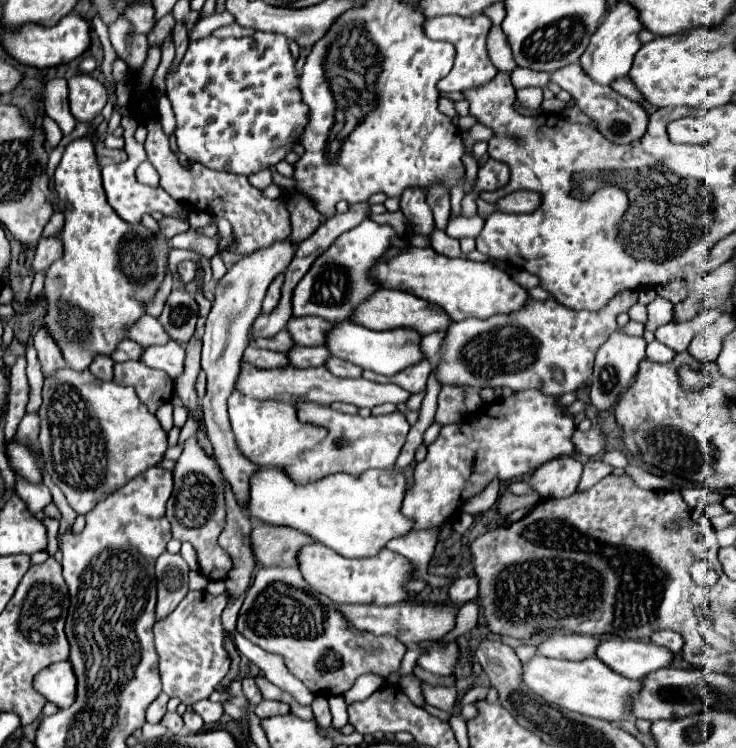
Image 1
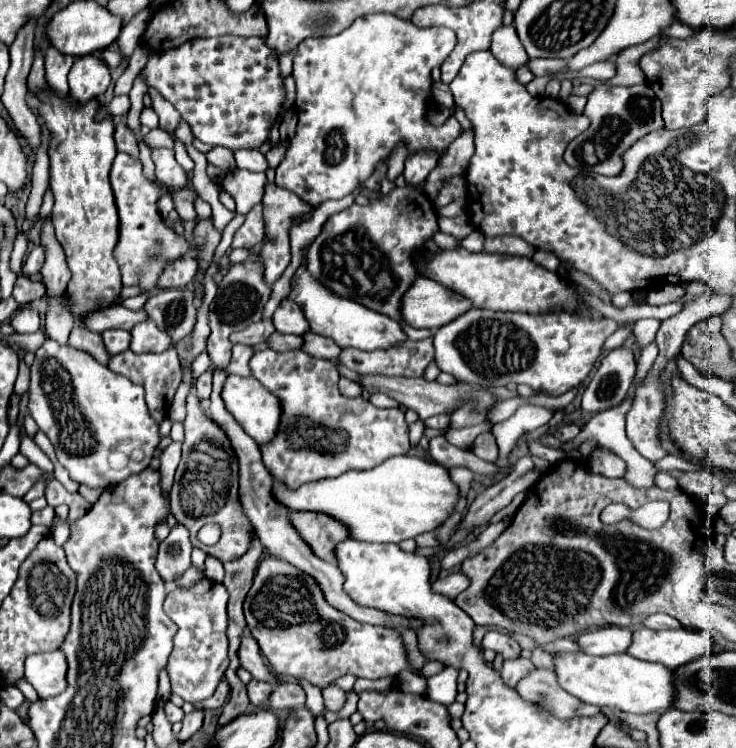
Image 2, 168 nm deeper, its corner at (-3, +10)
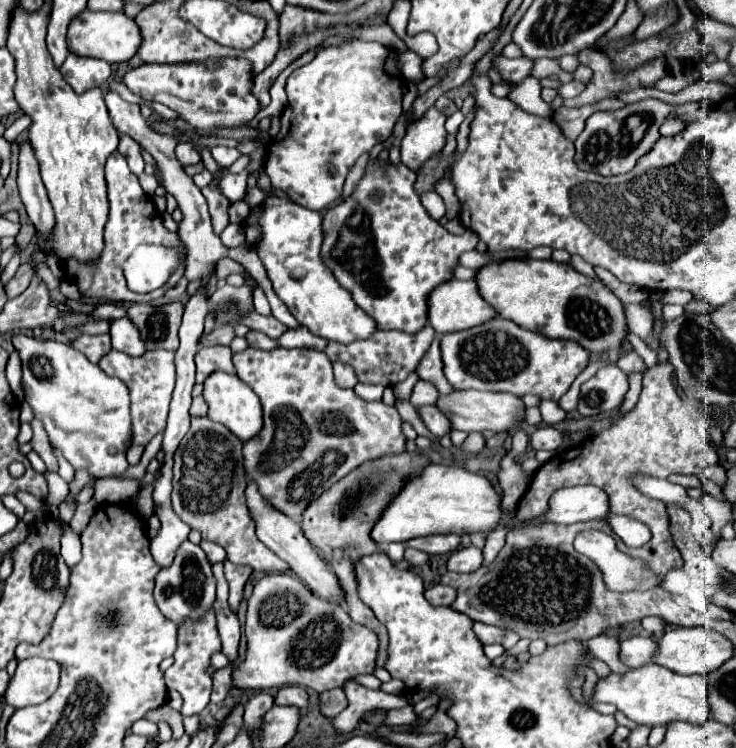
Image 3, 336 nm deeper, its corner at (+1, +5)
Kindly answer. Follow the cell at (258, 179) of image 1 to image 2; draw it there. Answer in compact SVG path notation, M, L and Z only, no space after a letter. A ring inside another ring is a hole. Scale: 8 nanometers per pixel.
M234 150L234 160L238 168L246 168L250 172L266 172L268 164L260 150Z

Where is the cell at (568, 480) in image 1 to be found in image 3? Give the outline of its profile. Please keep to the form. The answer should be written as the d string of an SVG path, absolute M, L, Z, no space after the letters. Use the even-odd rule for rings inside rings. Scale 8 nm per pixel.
M450 533L450 535L428 535L428 537L416 537L410 539L406 545L416 547L420 551L426 551L430 555L442 555L442 553L452 553L460 547L462 535Z

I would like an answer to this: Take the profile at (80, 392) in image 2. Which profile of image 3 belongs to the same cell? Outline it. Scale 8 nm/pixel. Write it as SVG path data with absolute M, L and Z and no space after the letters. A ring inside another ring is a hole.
M14 335L12 345L22 359L24 399L32 407L34 419L42 421L52 447L56 447L76 471L88 471L92 479L122 477L130 467L126 461L126 451L132 445L128 387L118 377L110 377L98 365L90 363L86 355L76 351L70 343L50 341L50 339L44 341L28 335Z

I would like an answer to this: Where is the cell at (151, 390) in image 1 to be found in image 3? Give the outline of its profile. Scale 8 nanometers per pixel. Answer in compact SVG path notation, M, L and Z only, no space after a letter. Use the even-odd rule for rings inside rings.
M154 349L144 353L142 357L128 357L118 351L110 351L100 359L98 367L112 375L118 377L126 383L130 389L130 399L132 399L132 445L146 445L158 431L164 431L166 427L166 417L168 417L168 403L172 399L172 387L176 381L174 373L174 353L166 349Z

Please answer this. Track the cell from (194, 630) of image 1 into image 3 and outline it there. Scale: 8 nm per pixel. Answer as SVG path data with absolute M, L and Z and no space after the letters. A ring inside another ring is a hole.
M208 609L200 619L186 619L178 627L178 649L174 653L172 667L164 671L164 681L170 691L178 691L182 695L184 701L182 715L196 715L208 705L210 691L212 691L212 673L208 673L210 659L220 649L222 649L222 641L218 635L214 609Z

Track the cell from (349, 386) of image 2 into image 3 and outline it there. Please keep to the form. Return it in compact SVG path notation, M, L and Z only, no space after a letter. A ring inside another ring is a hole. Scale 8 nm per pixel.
M334 363L334 379L336 379L336 385L342 389L352 389L358 383L352 367L344 363Z

